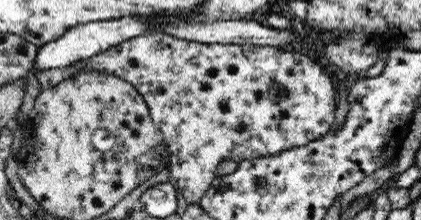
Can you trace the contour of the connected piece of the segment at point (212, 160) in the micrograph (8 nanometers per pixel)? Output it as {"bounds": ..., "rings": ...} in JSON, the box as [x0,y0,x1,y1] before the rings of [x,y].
{"bounds":[37,33,338,204],"rings":[[[163,33],[145,34],[137,36],[121,42],[117,46],[107,49],[104,53],[99,53],[91,58],[83,59],[63,68],[52,68],[49,70],[41,71],[37,74],[41,90],[51,88],[61,81],[74,77],[77,71],[93,69],[97,71],[105,71],[109,74],[117,75],[119,78],[131,83],[141,96],[145,99],[145,103],[150,109],[150,116],[155,125],[163,133],[165,141],[167,141],[168,153],[170,156],[170,176],[176,188],[181,190],[187,204],[197,204],[202,196],[207,192],[211,186],[214,177],[217,175],[216,168],[224,160],[232,160],[236,163],[241,162],[243,159],[261,158],[267,155],[277,154],[284,150],[289,150],[291,147],[298,147],[324,134],[327,134],[331,127],[334,125],[335,109],[338,104],[337,91],[325,70],[315,61],[313,57],[300,54],[297,51],[289,49],[277,49],[271,46],[255,46],[255,45],[235,45],[235,44],[201,44],[193,41],[187,41],[175,38],[171,35]]]}

